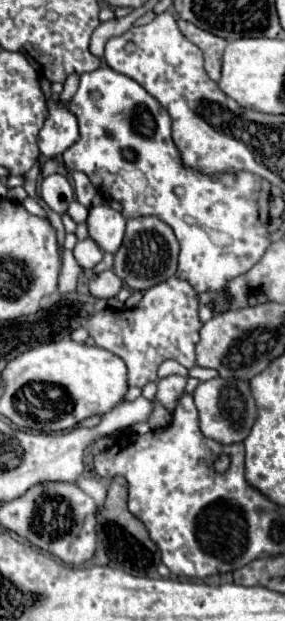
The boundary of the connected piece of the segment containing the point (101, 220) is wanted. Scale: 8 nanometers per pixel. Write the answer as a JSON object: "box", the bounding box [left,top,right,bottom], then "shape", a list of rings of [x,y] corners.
{"box":[87,206,125,254],"shape":[[[95,206],[89,210],[87,224],[89,236],[103,252],[115,254],[119,250],[125,234],[125,218],[121,216],[121,212],[109,206]]]}

